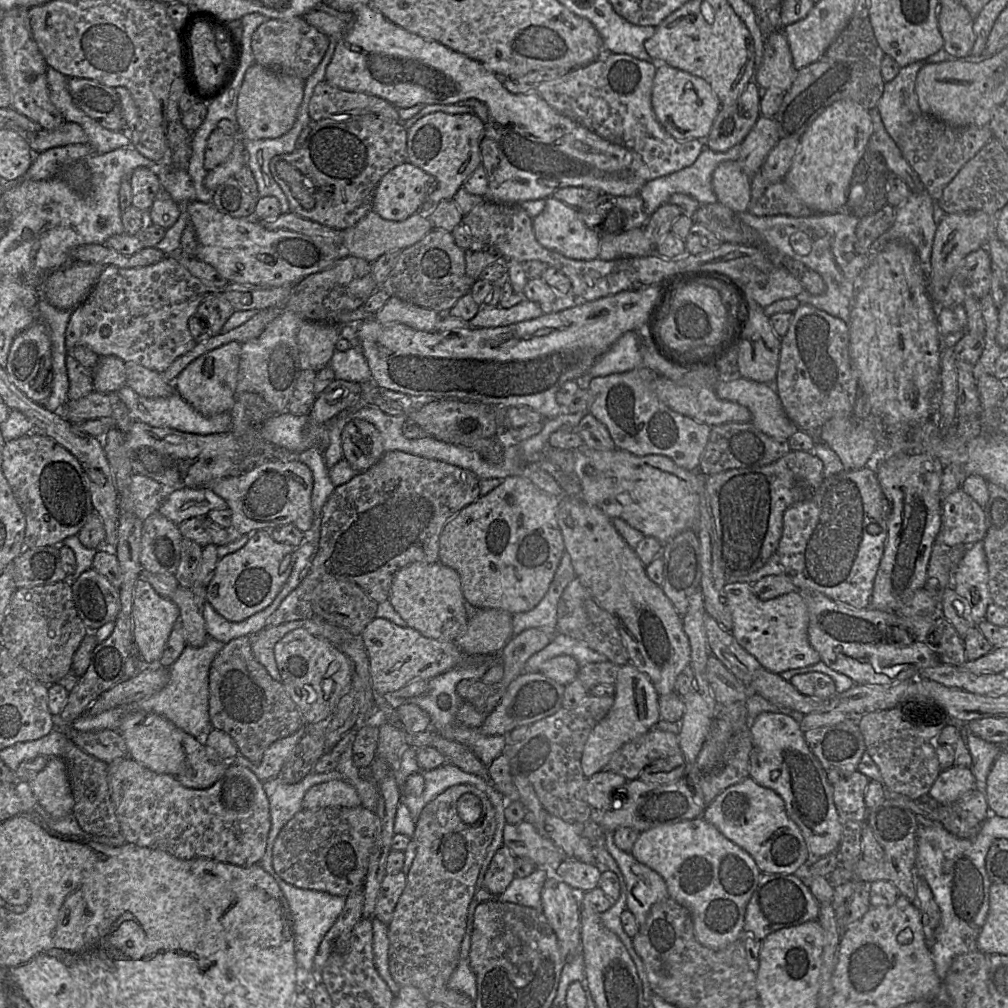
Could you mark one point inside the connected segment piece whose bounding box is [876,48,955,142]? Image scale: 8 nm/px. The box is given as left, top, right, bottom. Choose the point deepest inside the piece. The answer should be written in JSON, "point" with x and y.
{"point":[898,107]}

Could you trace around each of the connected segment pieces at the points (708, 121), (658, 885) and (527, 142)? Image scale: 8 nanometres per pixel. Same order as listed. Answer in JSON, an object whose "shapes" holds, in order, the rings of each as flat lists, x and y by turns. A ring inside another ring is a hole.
{"shapes":[[[653,62,656,66,653,80,651,104,656,119,678,141,705,140,721,104,711,86,702,78,671,67]],[[614,831,606,832,605,847,624,876,626,909,634,915,638,926,642,926,651,906,669,897,666,883,661,875,637,861,631,853,619,849,614,843]],[[359,4,350,10,355,15,355,22,352,27,339,39,332,59,326,68,325,80,332,86,352,92,363,92,380,97,393,106,398,108,409,108,416,104,440,104,453,105,458,102,476,98,486,104,489,109,489,115,484,127,484,135,480,142,481,150,481,164,484,166,488,187,485,198,492,202,513,204,522,203,528,200,546,199,553,195,555,191,564,187,585,187,594,189,600,193,611,194,614,196,633,196,639,194,640,190,645,184,645,180,634,169,633,155,627,148,609,142,600,137,593,131,589,130,582,124,576,122,572,118,565,116,550,105,548,105,537,93,521,93,514,94,509,92,502,83,501,77,490,71,480,62,473,60,464,54,456,52,443,44,430,40,414,33,411,33,387,20,382,13,375,10,370,4]]]}

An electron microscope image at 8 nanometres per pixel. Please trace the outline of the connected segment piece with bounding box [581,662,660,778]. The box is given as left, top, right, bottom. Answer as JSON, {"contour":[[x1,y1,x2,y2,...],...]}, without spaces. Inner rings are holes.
{"contour":[[628,662,619,666,614,686,613,705,592,729,583,749,581,768,587,778,603,770,621,746,646,733,656,726,660,719,659,695,648,676,632,663]]}

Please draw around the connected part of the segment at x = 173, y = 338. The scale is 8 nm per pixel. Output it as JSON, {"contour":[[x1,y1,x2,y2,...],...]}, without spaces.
{"contour":[[171,255,164,256,154,264,136,268,108,265,103,268,87,298,73,309,65,331,65,348,69,351,75,346,86,346,99,357,116,356,124,362,134,362,164,373,178,357,196,345,188,329,188,319,196,313,204,299,210,296,223,297,234,310,262,310,284,305,294,285,263,287,227,283,225,286,213,286,194,277]]}

